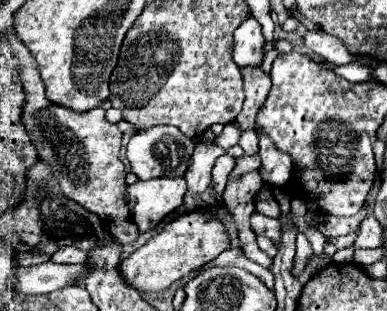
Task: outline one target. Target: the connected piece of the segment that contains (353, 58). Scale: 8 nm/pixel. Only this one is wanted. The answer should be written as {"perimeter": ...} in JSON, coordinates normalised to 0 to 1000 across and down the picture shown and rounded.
{"perimeter":[[[796,100],[786,119],[786,138],[796,158],[806,158],[848,203],[863,203],[863,209],[925,203],[925,177],[910,177],[873,119],[858,119],[837,100]]]}

